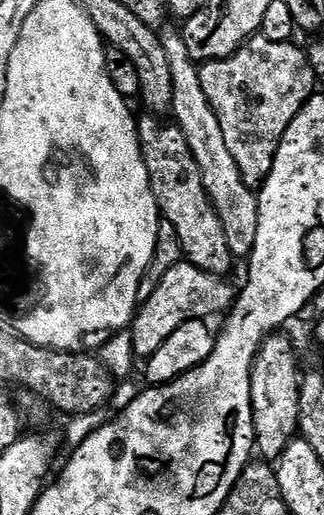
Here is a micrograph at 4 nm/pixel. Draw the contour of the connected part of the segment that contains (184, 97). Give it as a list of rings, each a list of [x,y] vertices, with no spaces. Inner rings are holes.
[[[179,31],[160,32],[162,50],[166,50],[166,59],[170,62],[171,81],[174,82],[174,102],[170,113],[177,128],[184,131],[186,142],[190,146],[190,154],[194,154],[194,162],[198,162],[198,170],[202,170],[202,182],[206,186],[206,194],[222,222],[222,230],[226,230],[226,246],[230,246],[233,257],[247,258],[254,250],[254,242],[258,238],[258,196],[253,189],[242,182],[242,174],[238,174],[238,166],[230,149],[226,147],[226,137],[222,135],[222,126],[218,126],[216,111],[210,106],[210,98],[206,98],[206,90],[202,90],[202,78],[197,61],[190,58],[190,50],[186,50],[186,42]]]

